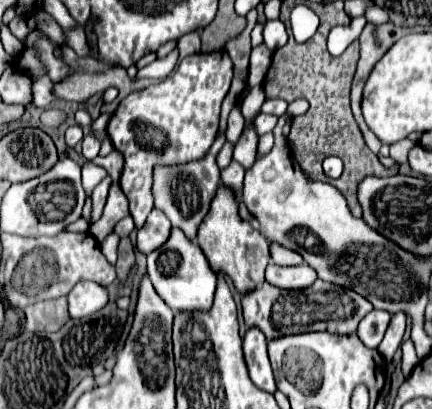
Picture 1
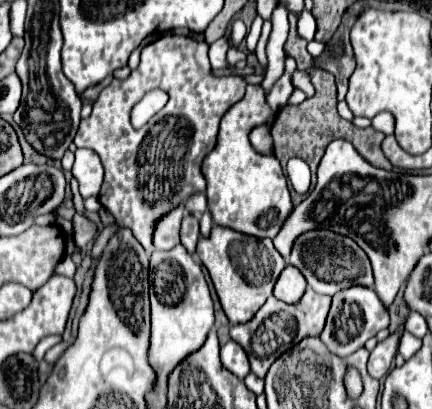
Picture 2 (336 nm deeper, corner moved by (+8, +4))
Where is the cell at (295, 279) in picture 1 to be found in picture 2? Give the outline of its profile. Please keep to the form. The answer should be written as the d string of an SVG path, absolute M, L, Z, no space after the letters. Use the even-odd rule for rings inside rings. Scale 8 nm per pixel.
M288 264L282 270L282 274L280 274L280 278L278 278L276 286L274 286L274 296L278 300L286 300L288 304L292 304L292 302L300 300L304 290L306 290L306 280L304 280L302 272L296 266Z

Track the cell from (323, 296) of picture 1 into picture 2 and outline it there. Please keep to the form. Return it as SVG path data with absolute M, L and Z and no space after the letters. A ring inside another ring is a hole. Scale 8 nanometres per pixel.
M308 288L304 292L304 296L296 304L286 304L286 302L270 296L264 302L264 306L254 314L252 320L232 326L230 328L230 336L232 336L234 342L238 342L246 350L246 354L250 358L252 372L256 376L264 378L268 368L270 368L270 364L280 354L290 350L294 344L298 344L306 336L320 336L320 332L324 330L326 318L328 318L330 304L332 304L332 296L316 294L312 288Z

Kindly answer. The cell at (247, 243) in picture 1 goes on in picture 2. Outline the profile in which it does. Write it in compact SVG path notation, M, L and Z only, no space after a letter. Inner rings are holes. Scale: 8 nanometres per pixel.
M212 226L212 232L208 238L200 236L198 240L198 248L196 248L196 256L198 260L206 266L210 278L212 278L212 284L216 288L216 294L220 298L220 304L228 316L228 320L232 324L240 324L240 322L248 322L256 312L258 308L264 304L264 300L272 294L272 288L274 288L274 282L276 278L280 276L280 272L284 270L286 262L284 258L276 252L276 248L272 246L272 240L256 240L252 236L246 236L246 252L244 252L244 264L250 268L248 272L252 274L252 282L248 282L244 278L242 272L238 272L238 268L232 264L232 258L230 258L230 250L242 250L242 244L244 244L244 234L232 230L232 228L222 228L222 226Z

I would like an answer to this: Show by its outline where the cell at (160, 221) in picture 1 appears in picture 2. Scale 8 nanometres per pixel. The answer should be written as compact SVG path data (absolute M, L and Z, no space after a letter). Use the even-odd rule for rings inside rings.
M178 204L170 212L166 212L160 220L156 220L154 234L152 234L152 244L156 250L170 250L176 244L180 244L178 230L180 230L180 220L184 216L184 204Z

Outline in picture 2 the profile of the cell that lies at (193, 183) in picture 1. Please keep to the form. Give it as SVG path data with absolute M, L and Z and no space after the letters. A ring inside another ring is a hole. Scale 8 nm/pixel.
M184 214L182 218L182 228L180 228L180 242L184 244L184 248L194 254L196 250L196 242L198 242L198 216L194 214Z

